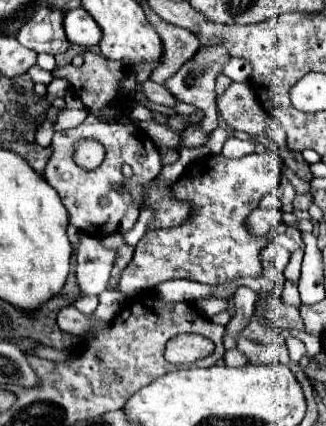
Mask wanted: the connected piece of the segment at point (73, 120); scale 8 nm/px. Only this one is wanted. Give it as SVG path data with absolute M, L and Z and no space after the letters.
M64 109L58 119L56 119L56 131L60 129L70 129L70 127L76 127L80 125L84 119L86 119L86 111L80 111L80 109Z

